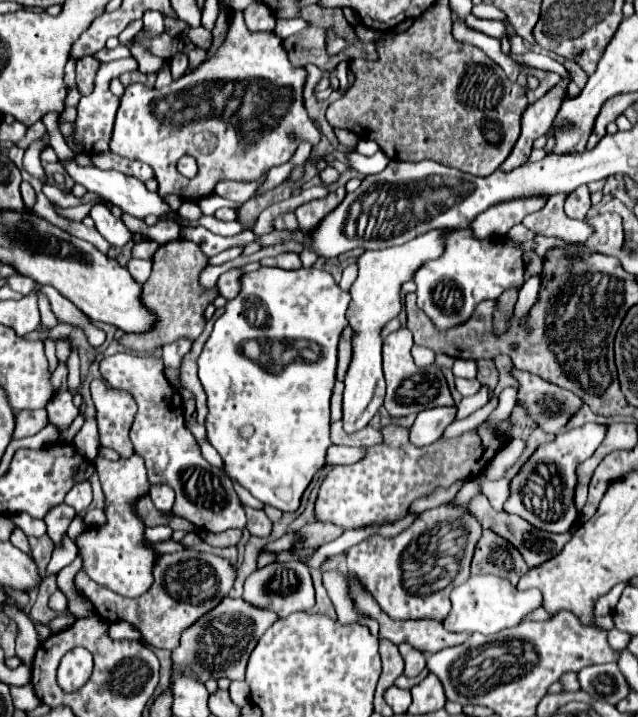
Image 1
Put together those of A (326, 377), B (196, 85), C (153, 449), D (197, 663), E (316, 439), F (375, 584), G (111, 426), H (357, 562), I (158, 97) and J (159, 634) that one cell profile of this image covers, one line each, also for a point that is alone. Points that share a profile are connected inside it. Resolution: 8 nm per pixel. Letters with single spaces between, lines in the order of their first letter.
A E
B I
C
D
F H
G
J

